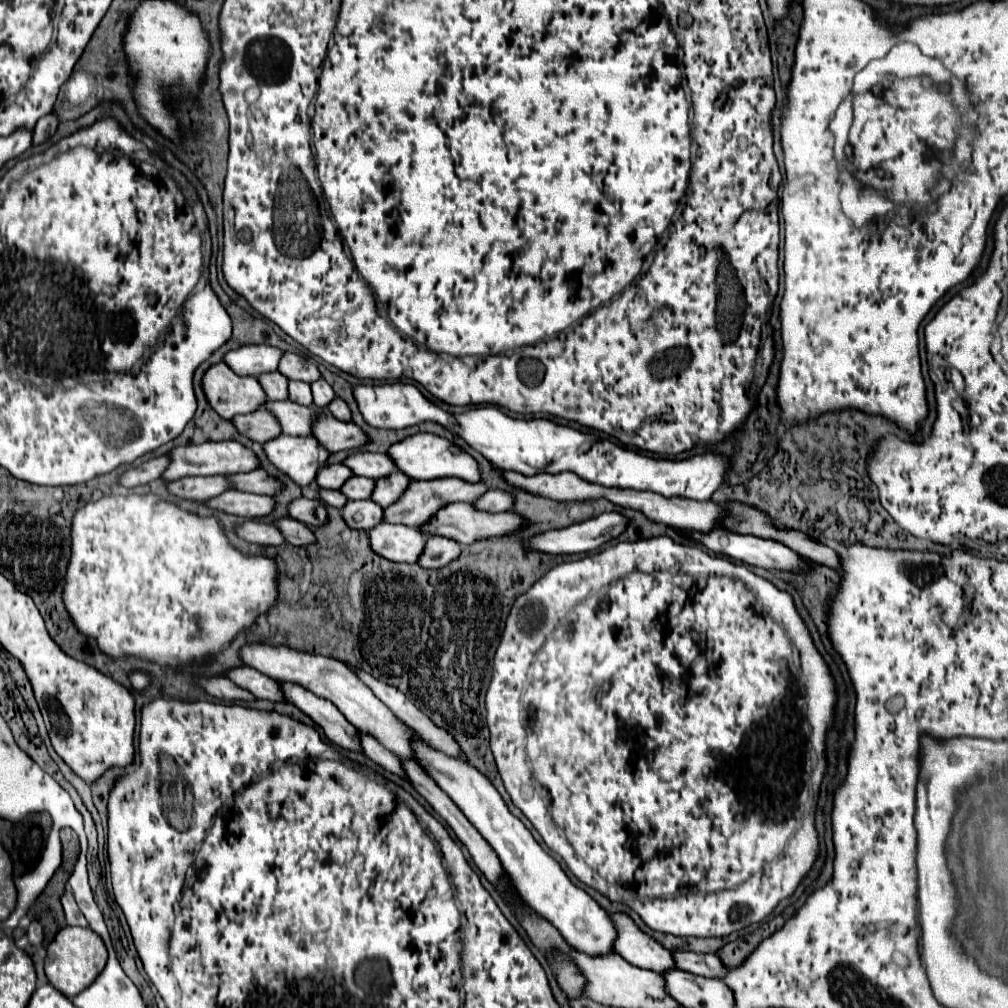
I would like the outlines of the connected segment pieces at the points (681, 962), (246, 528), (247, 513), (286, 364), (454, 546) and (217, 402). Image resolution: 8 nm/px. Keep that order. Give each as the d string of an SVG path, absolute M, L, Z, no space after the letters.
M673 952L673 960L677 960L677 968L705 976L705 978L723 978L727 970L721 966L717 954L695 954L695 952Z
M255 520L237 524L235 534L247 542L263 544L263 546L281 546L285 542L273 524L263 524L263 522L255 522Z
M223 492L221 496L215 496L213 500L205 502L213 510L245 516L245 518L255 518L255 516L265 516L273 510L273 498L271 496L257 496L249 492Z
M285 352L281 356L281 360L279 360L277 370L283 376L287 376L289 380L301 380L301 382L315 382L321 376L317 366L311 360L303 358L303 356L295 354L295 352Z
M429 536L425 540L425 552L421 552L417 564L421 564L421 568L443 568L445 564L455 560L459 552L461 552L461 544L449 538Z
M213 364L201 380L209 406L225 420L237 414L255 412L265 400L265 392L253 376L237 376L227 364Z

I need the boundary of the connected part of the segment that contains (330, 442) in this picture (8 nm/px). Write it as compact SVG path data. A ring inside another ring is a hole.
M331 414L321 416L321 420L313 424L313 438L327 452L361 448L367 442L367 436L363 434L361 428L357 428L353 422L341 422Z

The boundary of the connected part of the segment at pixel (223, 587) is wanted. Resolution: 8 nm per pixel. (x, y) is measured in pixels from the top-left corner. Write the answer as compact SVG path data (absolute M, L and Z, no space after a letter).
M120 484L113 488L121 488L119 496L105 496L99 502L89 502L87 506L79 508L75 518L73 518L73 534L71 534L71 562L67 566L67 584L65 584L65 608L69 610L75 626L79 632L85 636L93 636L99 642L99 648L107 652L109 656L123 658L125 654L141 656L145 660L157 662L157 664L167 664L167 666L181 666L189 662L205 662L213 652L219 652L225 648L235 634L241 628L251 626L251 622L267 612L269 606L275 604L277 598L277 566L271 558L265 556L243 556L237 548L229 544L229 540L223 536L223 530L215 518L199 518L195 514L189 514L169 502L159 500L155 494L147 496L137 496L137 494L127 494L127 489Z

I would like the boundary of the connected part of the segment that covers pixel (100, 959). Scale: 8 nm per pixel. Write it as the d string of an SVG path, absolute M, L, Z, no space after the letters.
M63 928L57 932L53 942L47 946L47 958L45 958L45 974L49 982L67 998L77 996L81 990L85 990L105 968L107 950L103 940L91 930L91 928Z

